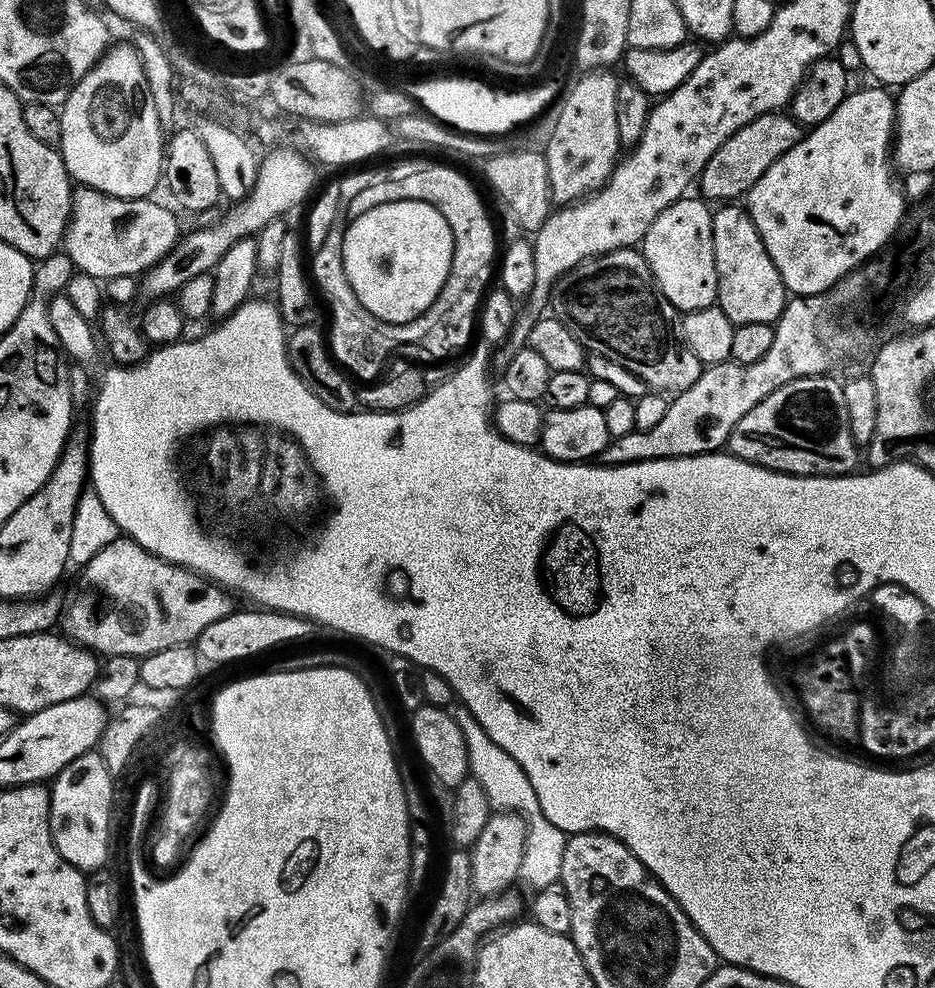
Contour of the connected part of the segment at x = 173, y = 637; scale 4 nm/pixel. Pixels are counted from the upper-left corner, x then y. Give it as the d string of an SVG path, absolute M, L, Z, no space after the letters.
M123 534L117 535L110 546L98 550L79 572L76 589L63 605L58 628L72 643L104 658L118 655L143 658L158 654L158 650L170 650L170 646L192 644L206 626L218 622L218 618L226 618L234 610L233 597L220 585L205 580L181 564L171 564L161 556L150 554L150 550L138 546L138 542Z

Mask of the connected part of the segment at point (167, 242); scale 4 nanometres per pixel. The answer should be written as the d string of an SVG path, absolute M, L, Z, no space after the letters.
M76 186L72 189L72 219L68 221L68 228L64 231L62 252L71 260L73 269L77 273L93 276L99 282L106 280L120 280L123 276L136 276L153 268L166 254L170 254L176 247L182 229L176 221L176 216L168 208L163 208L156 198L118 198L106 194L102 190Z

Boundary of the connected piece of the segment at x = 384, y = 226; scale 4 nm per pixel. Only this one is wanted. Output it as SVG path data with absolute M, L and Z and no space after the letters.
M399 200L398 202L379 204L374 206L374 210L366 210L366 214L351 217L347 221L344 230L344 241L342 242L341 250L344 273L346 278L350 278L350 286L353 288L354 294L358 294L359 307L363 311L365 308L380 324L405 324L422 315L432 305L434 298L438 298L438 294L450 274L450 262L454 254L454 238L452 237L450 226L446 226L446 218L442 218L442 214L438 214L438 210L434 206L430 206L421 200Z

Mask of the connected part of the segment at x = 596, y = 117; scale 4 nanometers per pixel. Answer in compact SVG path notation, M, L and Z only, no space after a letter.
M608 70L585 71L581 80L569 90L568 97L566 92L564 105L563 100L559 105L552 137L542 148L550 174L552 199L557 205L567 206L592 195L596 189L603 188L616 169L622 152L616 109L618 80L610 73Z

